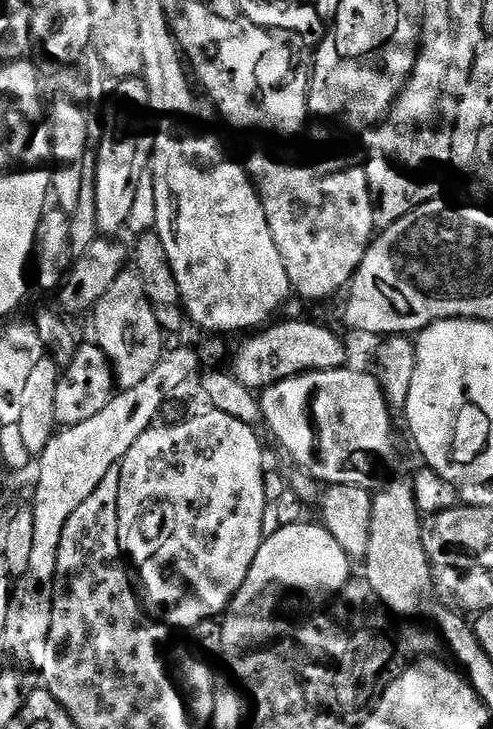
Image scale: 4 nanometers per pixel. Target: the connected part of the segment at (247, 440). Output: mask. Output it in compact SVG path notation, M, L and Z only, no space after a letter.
M215 410L207 411L201 416L192 416L189 420L182 421L181 424L168 424L165 428L153 426L146 429L142 438L138 438L138 442L134 442L134 446L130 446L130 450L118 465L120 469L118 514L120 515L121 529L126 530L122 536L123 551L138 577L143 599L149 605L152 603L154 607L161 608L165 616L163 619L172 626L177 626L176 624L191 626L200 620L219 617L234 598L234 594L238 594L242 582L246 582L246 574L250 574L250 566L254 562L260 544L266 535L264 511L267 508L269 511L270 502L266 498L266 486L264 485L266 465L264 465L264 452L260 449L260 440L256 437L257 429L247 425L246 422L239 421L238 418L234 418L230 414Z

